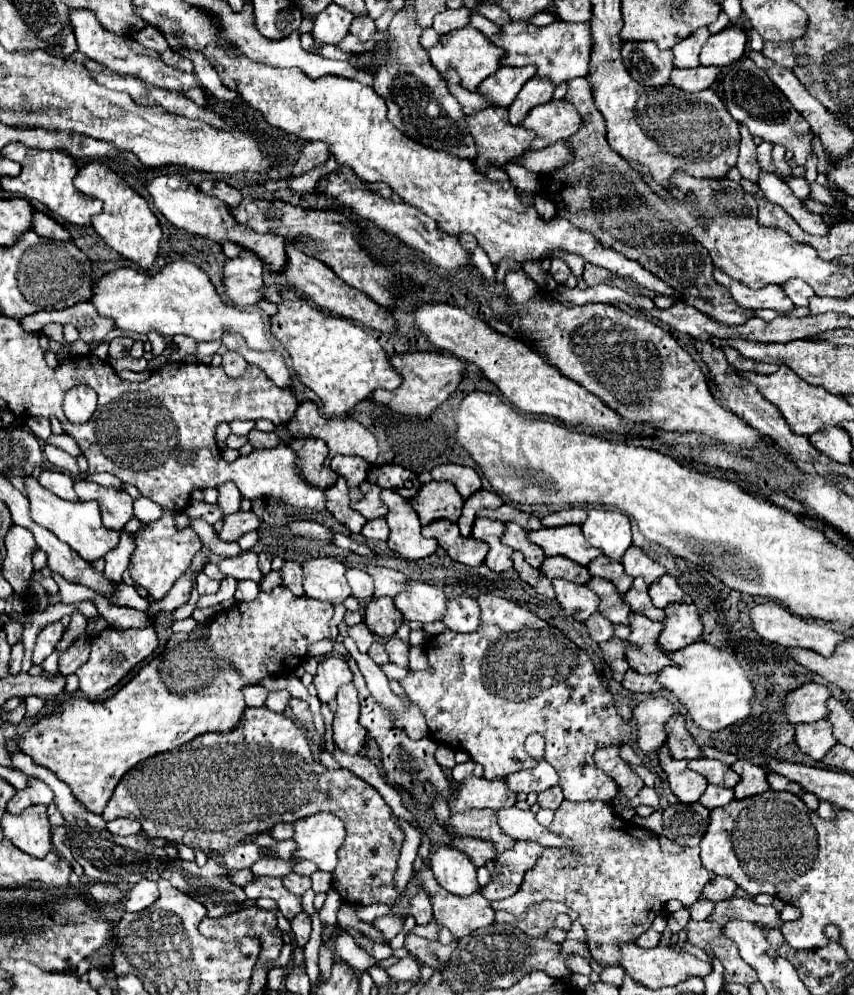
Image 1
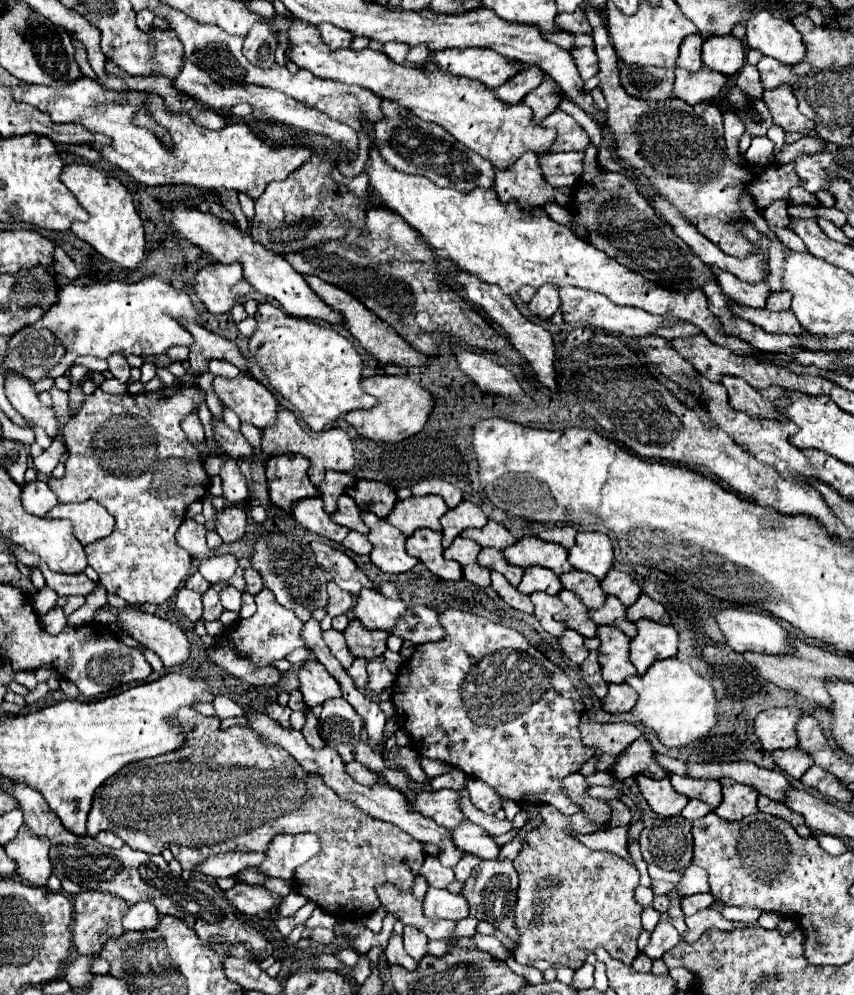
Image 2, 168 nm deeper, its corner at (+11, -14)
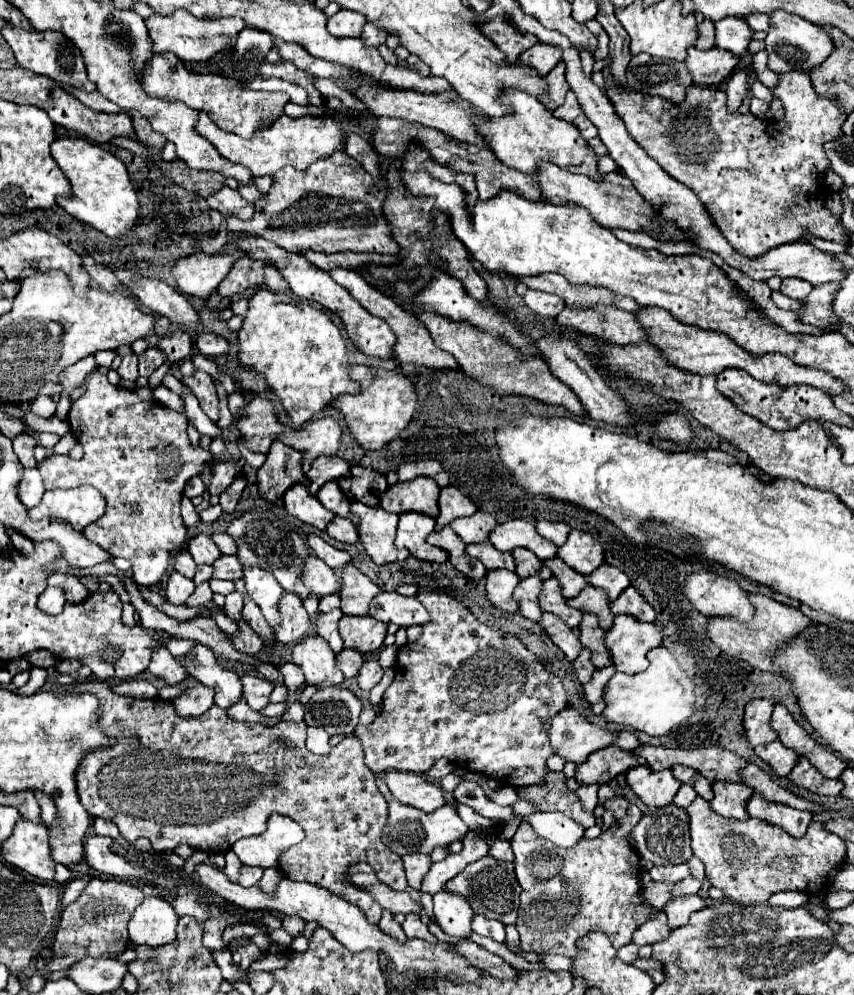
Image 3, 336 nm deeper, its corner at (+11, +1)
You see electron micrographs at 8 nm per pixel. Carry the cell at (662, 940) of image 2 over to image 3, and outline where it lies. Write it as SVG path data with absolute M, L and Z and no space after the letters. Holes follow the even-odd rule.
M657 913L655 919L649 919L647 923L643 923L635 933L633 933L633 939L631 943L635 945L653 945L655 941L659 939L665 939L667 935L671 933L671 929L667 927L667 921L665 921L665 913Z

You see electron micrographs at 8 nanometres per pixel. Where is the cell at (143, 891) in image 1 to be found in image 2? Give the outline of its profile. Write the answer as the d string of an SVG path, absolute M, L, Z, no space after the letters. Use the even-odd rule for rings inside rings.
M145 900L129 908L129 912L123 916L123 928L125 930L147 930L147 928L155 928L157 920L159 920L157 908L149 904L149 900Z

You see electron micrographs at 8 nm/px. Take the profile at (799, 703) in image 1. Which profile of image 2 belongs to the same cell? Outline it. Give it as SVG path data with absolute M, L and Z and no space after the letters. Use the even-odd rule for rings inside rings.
M797 706L767 708L755 720L755 732L767 750L795 748L797 746L797 720L803 716L803 710Z

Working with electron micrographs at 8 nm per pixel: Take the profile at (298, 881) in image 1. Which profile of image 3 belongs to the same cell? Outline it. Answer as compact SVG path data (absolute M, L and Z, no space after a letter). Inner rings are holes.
M241 865L241 875L239 875L239 883L249 887L251 883L257 883L263 875L263 869L257 869L257 867L245 867Z

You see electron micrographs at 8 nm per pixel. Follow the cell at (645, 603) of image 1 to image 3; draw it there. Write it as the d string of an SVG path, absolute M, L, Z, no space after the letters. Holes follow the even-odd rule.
M591 585L583 587L577 597L567 599L567 605L575 607L579 611L589 611L589 613L597 615L601 629L609 629L609 625L615 619L613 613L609 611L609 599L605 597L605 593L601 593L601 589L593 589Z

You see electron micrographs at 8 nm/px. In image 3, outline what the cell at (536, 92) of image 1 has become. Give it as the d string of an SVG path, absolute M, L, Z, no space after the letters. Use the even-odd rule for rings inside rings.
M563 61L557 63L557 67L545 77L545 81L547 81L547 85L549 85L549 93L547 93L547 97L543 97L541 101L545 103L547 109L553 111L553 109L557 109L557 107L563 105L565 95L567 95L567 91L569 91L569 83L567 83L567 79L565 79L565 63L563 63Z

